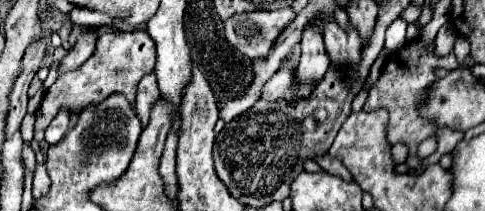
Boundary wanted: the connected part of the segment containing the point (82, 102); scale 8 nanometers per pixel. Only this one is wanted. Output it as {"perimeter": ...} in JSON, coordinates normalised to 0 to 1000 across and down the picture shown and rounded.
{"perimeter":[[[276,133],[252,161],[214,152],[202,180],[198,246],[157,332],[132,341],[99,427],[87,502],[74,531],[74,616],[95,616],[107,559],[124,521],[140,521],[144,540],[165,540],[186,493],[206,493],[231,445],[264,455],[264,483],[276,502],[280,483],[280,408],[293,360],[318,341],[322,303],[322,209],[305,171],[301,142]]]}

